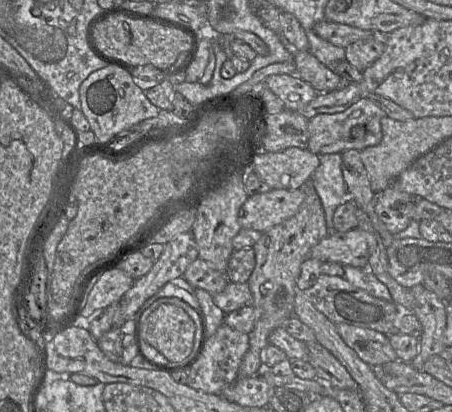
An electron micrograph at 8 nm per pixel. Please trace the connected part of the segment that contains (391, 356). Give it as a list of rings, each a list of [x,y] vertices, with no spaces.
[[[345,323],[336,324],[336,329],[343,341],[368,365],[375,366],[398,360],[388,335]]]

